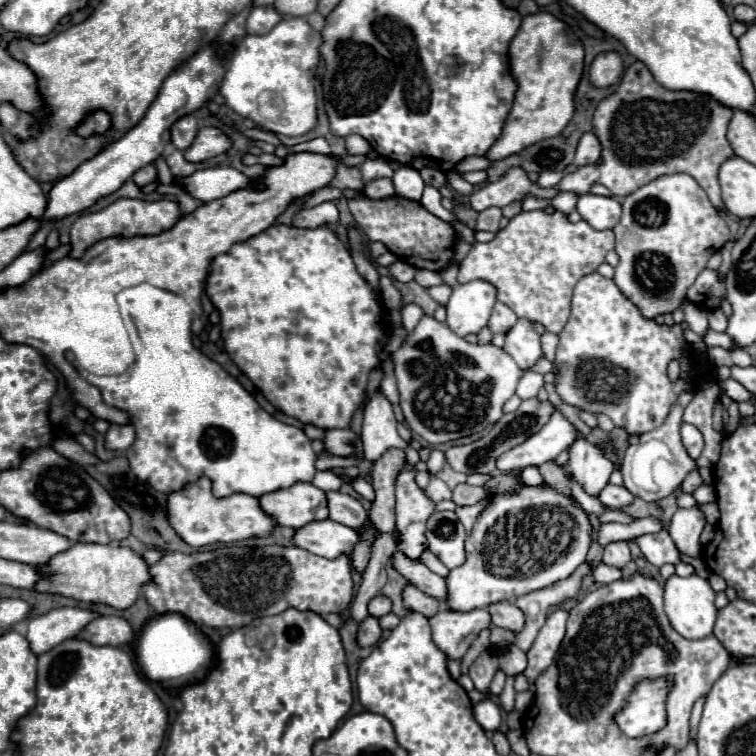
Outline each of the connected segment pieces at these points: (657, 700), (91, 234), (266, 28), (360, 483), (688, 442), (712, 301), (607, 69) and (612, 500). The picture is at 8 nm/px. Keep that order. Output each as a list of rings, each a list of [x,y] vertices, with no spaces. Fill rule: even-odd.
[[[672,678],[644,680],[634,688],[624,710],[616,714],[616,722],[626,736],[646,736],[666,724],[664,700],[670,684]]]
[[[118,200],[110,204],[108,208],[100,212],[86,212],[76,218],[76,222],[70,228],[70,258],[82,258],[82,254],[96,242],[104,238],[132,238],[132,236],[152,236],[160,234],[164,230],[170,230],[180,218],[178,204],[170,200],[158,200],[158,202],[144,202],[144,200]]]
[[[274,6],[252,8],[252,12],[246,20],[246,32],[248,34],[268,34],[280,20],[282,20],[282,16],[276,12]]]
[[[362,476],[356,477],[351,483],[353,489],[361,496],[364,496],[366,500],[374,500],[375,493],[372,485],[368,483]]]
[[[682,424],[680,434],[682,434],[684,446],[688,448],[688,454],[690,454],[692,458],[698,458],[700,452],[702,452],[702,448],[704,448],[704,436],[702,436],[702,432],[700,432],[696,426]]]
[[[704,268],[696,282],[688,290],[688,300],[702,310],[720,308],[720,302],[726,298],[726,284],[718,270]]]
[[[614,50],[602,52],[594,58],[594,66],[590,66],[590,80],[594,86],[610,86],[620,80],[622,70],[624,70],[624,64],[618,52]]]
[[[606,484],[606,488],[598,494],[598,500],[600,500],[602,504],[606,504],[608,508],[616,510],[616,508],[624,508],[624,506],[628,506],[628,504],[634,500],[634,496],[632,496],[624,486]]]

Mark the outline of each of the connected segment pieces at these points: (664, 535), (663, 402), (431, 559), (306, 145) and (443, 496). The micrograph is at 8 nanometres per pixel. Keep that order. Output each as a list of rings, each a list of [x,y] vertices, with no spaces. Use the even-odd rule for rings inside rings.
[[[660,530],[656,534],[642,534],[642,536],[634,538],[632,542],[638,544],[644,558],[654,566],[678,564],[678,560],[680,560],[680,552],[676,550],[672,538],[668,536],[668,530]]]
[[[594,272],[574,288],[572,312],[556,348],[554,366],[558,372],[554,384],[566,404],[590,414],[606,414],[618,428],[640,436],[662,426],[674,398],[686,390],[686,378],[670,380],[668,376],[668,364],[678,358],[694,360],[690,366],[694,386],[690,390],[696,392],[704,378],[714,380],[712,362],[696,358],[680,324],[668,326],[642,318],[638,306],[618,290],[614,280]]]
[[[428,550],[422,554],[422,562],[424,562],[434,574],[438,574],[438,576],[442,576],[442,578],[446,578],[446,574],[450,574],[450,570],[448,570],[432,552],[428,552]]]
[[[318,137],[313,140],[303,142],[292,147],[288,147],[292,152],[318,152],[321,154],[326,154],[327,156],[332,156],[334,159],[337,159],[337,156],[330,152],[330,146],[328,142],[322,138]]]
[[[432,476],[428,488],[426,488],[426,494],[434,500],[434,502],[440,502],[440,500],[450,500],[452,498],[452,490],[446,486],[446,482],[442,482],[440,478]]]

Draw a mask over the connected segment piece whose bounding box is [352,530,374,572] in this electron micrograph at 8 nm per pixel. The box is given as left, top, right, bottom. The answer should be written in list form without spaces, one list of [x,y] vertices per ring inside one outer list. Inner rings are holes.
[[[362,530],[362,542],[358,542],[358,546],[352,552],[352,564],[358,572],[364,572],[368,558],[370,558],[370,546],[372,546],[374,536],[370,534],[370,530]]]

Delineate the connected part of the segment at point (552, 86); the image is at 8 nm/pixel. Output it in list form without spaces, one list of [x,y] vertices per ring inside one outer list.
[[[536,12],[522,20],[510,42],[510,70],[518,80],[518,92],[504,124],[502,136],[486,154],[490,160],[502,160],[524,148],[558,136],[574,116],[574,96],[584,72],[584,46],[568,26],[550,12]]]

